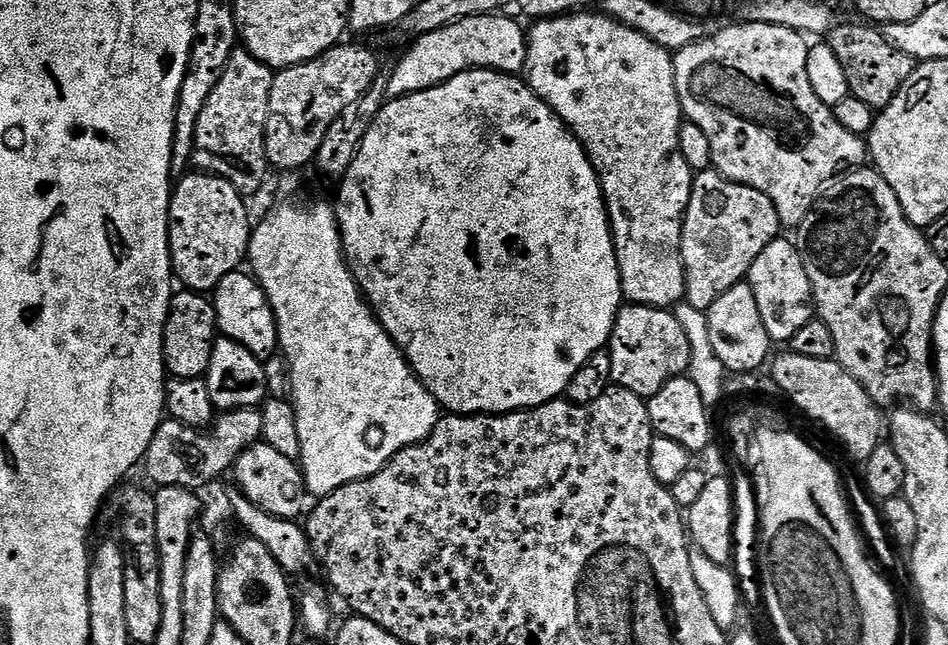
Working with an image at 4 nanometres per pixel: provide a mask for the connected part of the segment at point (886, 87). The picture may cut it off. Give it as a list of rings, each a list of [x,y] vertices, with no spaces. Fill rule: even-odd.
[[[859,23],[844,24],[841,28],[834,29],[826,37],[826,43],[829,48],[834,50],[838,62],[846,74],[851,95],[862,103],[868,104],[872,110],[883,110],[888,107],[888,103],[895,96],[901,95],[902,89],[913,79],[912,64],[914,65],[914,60],[909,53],[908,57],[904,50],[897,47],[895,43],[887,44],[883,34],[880,33],[883,31],[877,30],[867,23]]]

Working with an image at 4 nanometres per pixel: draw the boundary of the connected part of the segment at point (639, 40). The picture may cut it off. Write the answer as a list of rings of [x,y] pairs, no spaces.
[[[584,10],[579,14],[537,19],[533,23],[536,25],[530,28],[528,57],[524,63],[526,83],[536,98],[548,104],[565,128],[580,141],[600,177],[604,207],[608,210],[608,223],[612,226],[612,241],[616,247],[623,299],[632,306],[668,310],[673,307],[671,304],[679,305],[686,296],[680,235],[688,200],[668,196],[672,160],[677,155],[672,144],[680,144],[680,135],[676,132],[678,90],[672,92],[676,75],[668,72],[669,60],[664,60],[669,49],[607,14],[599,15]]]

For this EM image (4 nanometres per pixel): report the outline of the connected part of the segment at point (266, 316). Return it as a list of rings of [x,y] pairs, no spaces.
[[[247,271],[231,272],[219,283],[212,294],[212,307],[215,310],[217,331],[225,338],[235,341],[240,347],[255,355],[261,362],[277,353],[279,340],[277,338],[277,320],[273,310],[260,288],[260,283]]]

